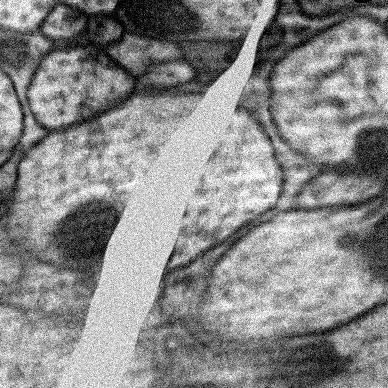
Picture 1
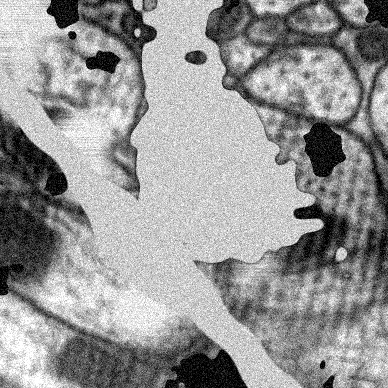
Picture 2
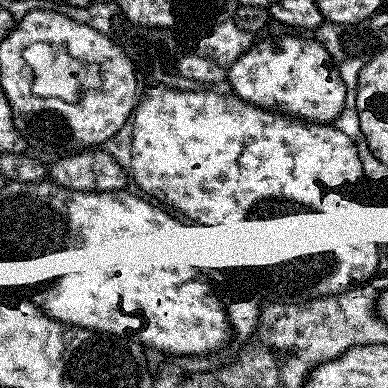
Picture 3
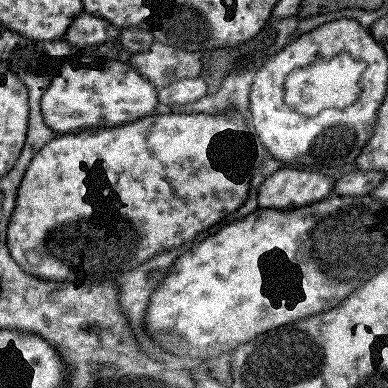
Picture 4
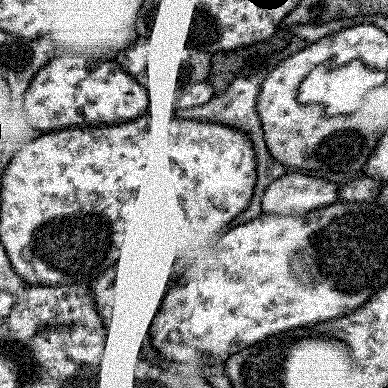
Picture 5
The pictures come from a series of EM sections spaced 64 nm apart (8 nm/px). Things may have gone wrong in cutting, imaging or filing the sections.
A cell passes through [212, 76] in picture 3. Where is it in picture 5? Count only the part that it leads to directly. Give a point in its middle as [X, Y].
[196, 95]

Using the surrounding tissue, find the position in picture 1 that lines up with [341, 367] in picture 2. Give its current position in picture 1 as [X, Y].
[38, 371]

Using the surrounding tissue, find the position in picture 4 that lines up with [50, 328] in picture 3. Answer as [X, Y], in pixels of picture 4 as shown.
[338, 313]

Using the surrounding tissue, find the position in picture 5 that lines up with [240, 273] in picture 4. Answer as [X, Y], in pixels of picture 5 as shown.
[248, 274]

